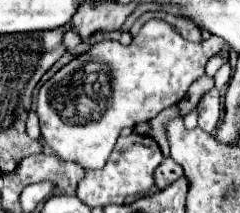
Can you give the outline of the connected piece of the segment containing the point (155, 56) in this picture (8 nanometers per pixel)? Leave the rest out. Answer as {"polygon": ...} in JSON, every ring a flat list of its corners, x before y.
{"polygon":[[150,19,130,45,122,45,114,39,98,41,90,47,90,51,74,57,40,87,36,113,42,129,42,143,48,145,56,157,60,157,60,161,72,161,84,169,100,169,106,165,120,131,124,127,134,127,140,121,150,121,162,109,176,105,186,95,188,87,204,75,206,61,222,47,224,41,214,35,202,39,200,43,192,43,164,19]]}

